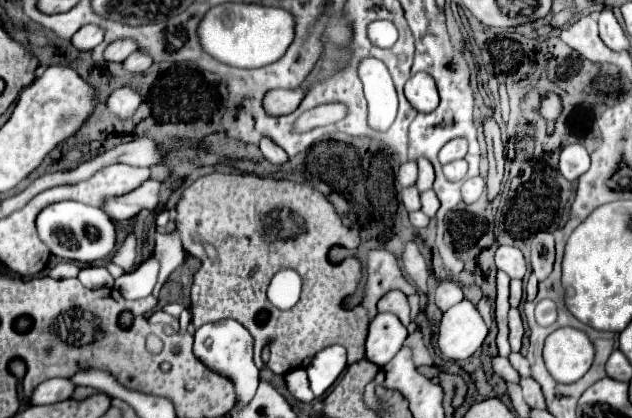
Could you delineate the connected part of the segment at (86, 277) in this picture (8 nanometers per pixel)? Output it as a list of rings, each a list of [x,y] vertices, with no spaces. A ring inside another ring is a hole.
[[[85,267],[79,273],[79,281],[87,289],[101,289],[101,287],[113,287],[113,277],[105,267]]]

